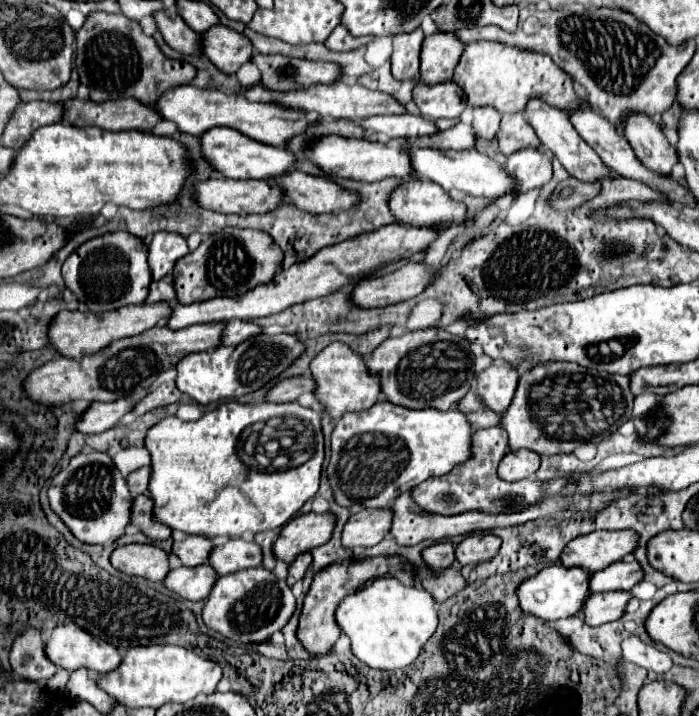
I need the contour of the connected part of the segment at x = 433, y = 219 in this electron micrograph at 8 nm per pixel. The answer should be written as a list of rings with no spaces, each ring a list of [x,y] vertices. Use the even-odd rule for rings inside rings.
[[[410,178],[408,182],[400,184],[388,196],[388,206],[390,206],[390,212],[396,216],[398,222],[412,224],[412,226],[434,226],[440,232],[446,230],[446,228],[450,228],[450,226],[464,224],[468,220],[468,216],[466,216],[466,204],[452,200],[438,184],[432,184],[430,180]]]

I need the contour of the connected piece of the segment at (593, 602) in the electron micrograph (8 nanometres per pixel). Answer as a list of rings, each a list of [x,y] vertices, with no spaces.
[[[620,590],[618,592],[592,594],[586,600],[580,616],[590,626],[600,626],[600,624],[606,624],[606,622],[614,622],[624,614],[624,608],[630,602],[630,598],[632,598],[630,592],[620,592]]]

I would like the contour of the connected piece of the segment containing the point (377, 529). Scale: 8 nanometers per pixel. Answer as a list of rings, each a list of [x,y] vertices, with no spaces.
[[[360,510],[352,514],[342,532],[342,542],[346,548],[370,548],[376,546],[392,526],[392,510]]]

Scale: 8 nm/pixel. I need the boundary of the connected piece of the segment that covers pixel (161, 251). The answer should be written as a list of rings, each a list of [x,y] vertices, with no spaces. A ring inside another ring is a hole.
[[[156,232],[148,252],[148,262],[152,268],[154,280],[160,280],[166,274],[170,274],[174,268],[174,262],[188,252],[190,250],[186,246],[184,236],[176,232]]]

